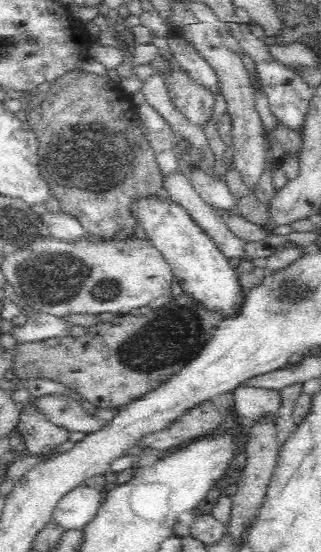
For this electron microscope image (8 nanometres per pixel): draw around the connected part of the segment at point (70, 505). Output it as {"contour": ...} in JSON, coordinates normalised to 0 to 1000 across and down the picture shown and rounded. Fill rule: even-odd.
{"contour":[[[259,877],[178,909],[159,944],[199,962],[259,960],[302,931],[330,893]]]}

